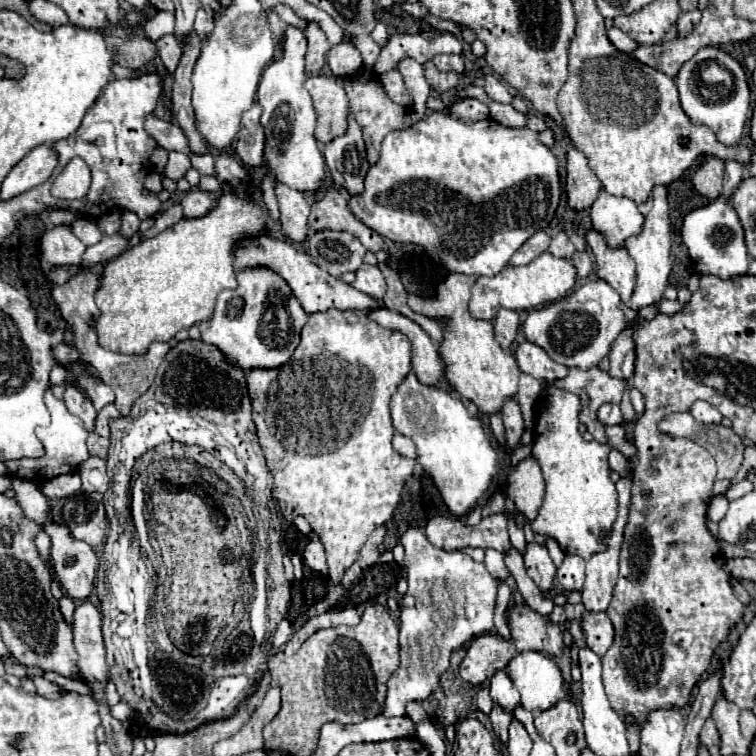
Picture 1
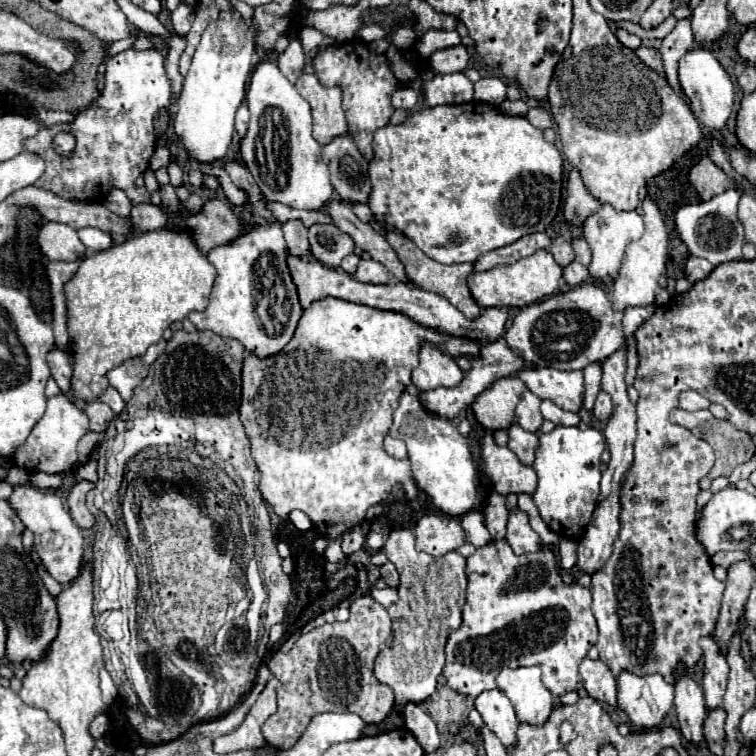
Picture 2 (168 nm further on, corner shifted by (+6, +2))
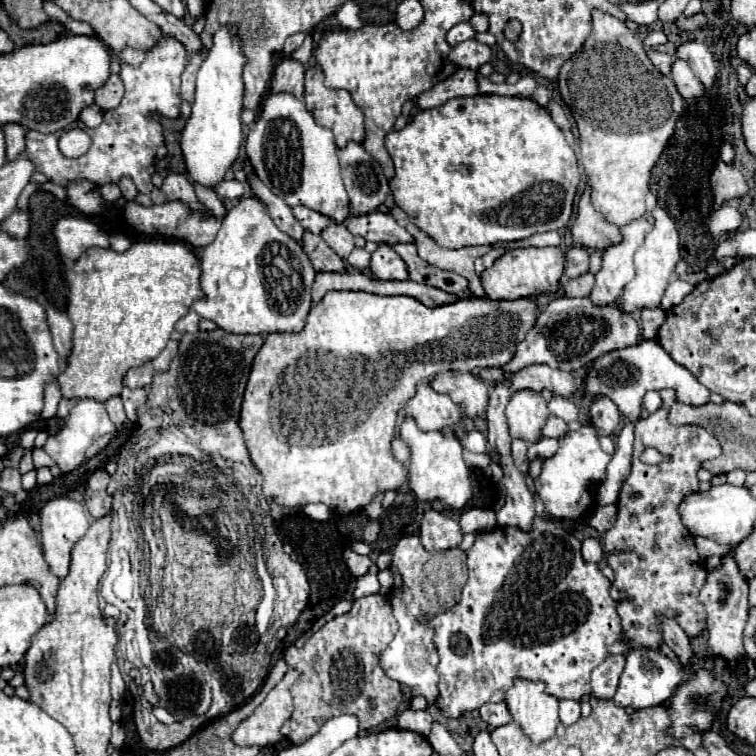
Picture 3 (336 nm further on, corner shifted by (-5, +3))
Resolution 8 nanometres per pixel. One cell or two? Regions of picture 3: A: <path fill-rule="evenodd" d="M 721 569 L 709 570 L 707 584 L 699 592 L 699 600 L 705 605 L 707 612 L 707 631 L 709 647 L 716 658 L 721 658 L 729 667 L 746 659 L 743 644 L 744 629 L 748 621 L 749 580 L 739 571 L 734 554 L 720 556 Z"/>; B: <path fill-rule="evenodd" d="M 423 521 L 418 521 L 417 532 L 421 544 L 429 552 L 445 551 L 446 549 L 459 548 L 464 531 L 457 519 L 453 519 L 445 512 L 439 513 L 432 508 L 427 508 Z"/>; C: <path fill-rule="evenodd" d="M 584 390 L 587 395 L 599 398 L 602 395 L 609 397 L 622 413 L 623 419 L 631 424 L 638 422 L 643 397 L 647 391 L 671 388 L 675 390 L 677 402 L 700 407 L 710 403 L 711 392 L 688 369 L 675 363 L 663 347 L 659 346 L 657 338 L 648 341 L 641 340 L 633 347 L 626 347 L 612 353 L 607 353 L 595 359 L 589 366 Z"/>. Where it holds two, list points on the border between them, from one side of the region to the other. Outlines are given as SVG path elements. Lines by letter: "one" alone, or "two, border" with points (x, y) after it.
A: one
B: one
C: one

